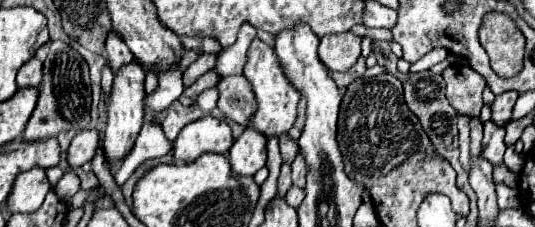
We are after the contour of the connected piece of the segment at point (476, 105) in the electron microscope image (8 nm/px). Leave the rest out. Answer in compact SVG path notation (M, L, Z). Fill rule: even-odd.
M450 65L443 70L447 84L447 100L457 110L457 114L473 120L483 108L483 78L470 67Z

